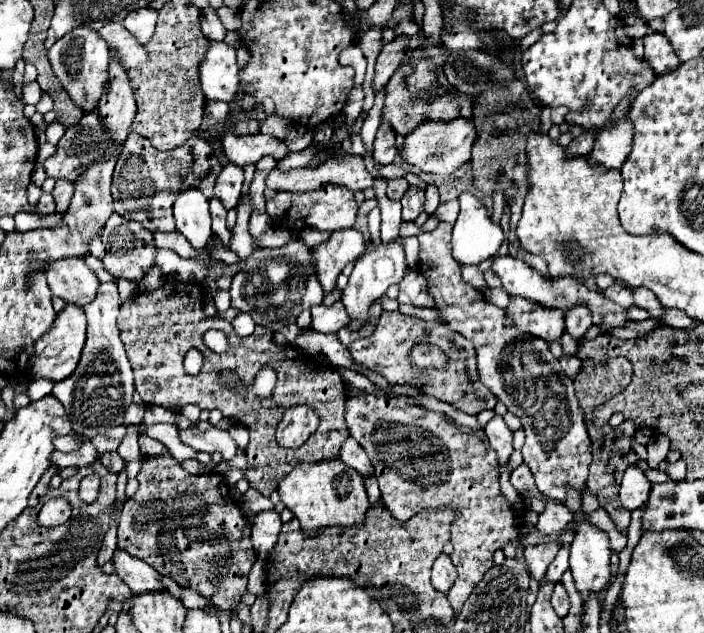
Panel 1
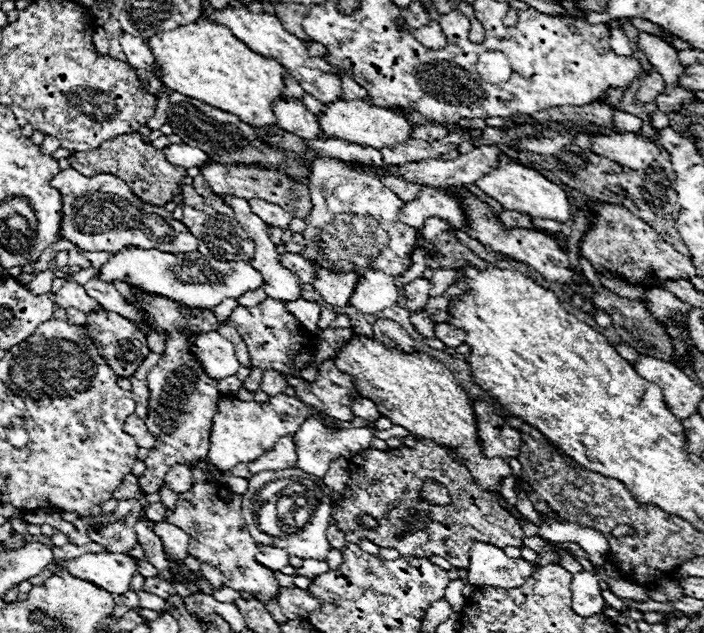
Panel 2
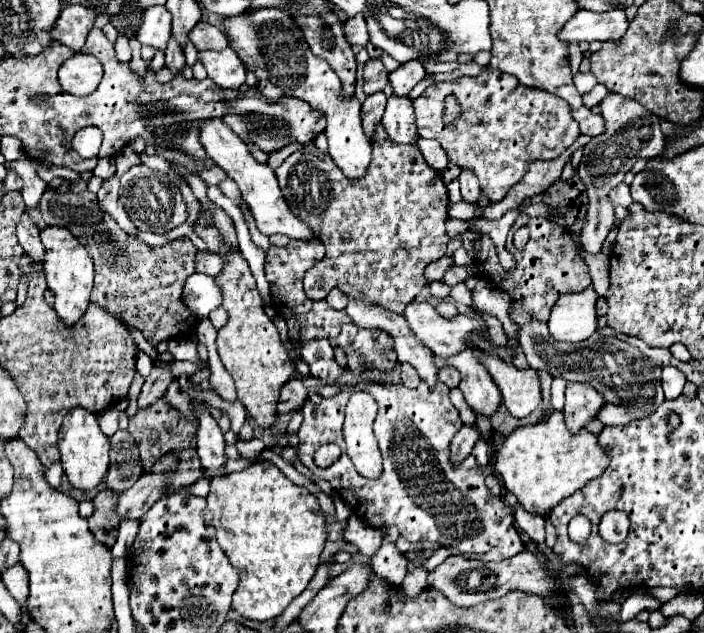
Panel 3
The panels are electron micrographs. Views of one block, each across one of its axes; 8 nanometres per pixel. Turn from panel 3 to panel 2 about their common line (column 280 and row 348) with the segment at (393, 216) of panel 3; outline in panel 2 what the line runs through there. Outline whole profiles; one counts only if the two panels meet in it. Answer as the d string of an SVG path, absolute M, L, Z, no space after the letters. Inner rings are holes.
M134 288L134 292L144 300L144 304L134 304L134 306L146 314L146 322L138 326L148 332L166 332L162 360L148 374L148 390L150 390L150 408L160 416L160 420L172 420L172 422L148 424L148 430L156 436L156 446L150 452L150 456L144 460L146 472L144 476L138 478L138 484L142 492L150 494L160 490L160 486L164 484L164 476L172 464L190 464L192 460L208 460L206 456L210 448L210 430L212 430L214 414L218 410L220 392L216 388L218 382L212 380L200 368L198 358L190 352L188 338L196 334L216 332L224 322L216 318L214 310L202 310L198 316L192 316L182 312L180 304L166 296L148 294L140 288ZM182 324L190 326L190 332L182 330Z

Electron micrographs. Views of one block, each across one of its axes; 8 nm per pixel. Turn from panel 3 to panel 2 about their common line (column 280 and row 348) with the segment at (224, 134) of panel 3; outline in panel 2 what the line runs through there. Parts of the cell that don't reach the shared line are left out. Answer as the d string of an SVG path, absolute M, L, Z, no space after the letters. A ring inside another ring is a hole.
M218 332L194 336L190 340L190 346L200 360L204 372L208 372L208 376L212 376L214 380L234 376L240 368L240 362L234 354L234 346Z

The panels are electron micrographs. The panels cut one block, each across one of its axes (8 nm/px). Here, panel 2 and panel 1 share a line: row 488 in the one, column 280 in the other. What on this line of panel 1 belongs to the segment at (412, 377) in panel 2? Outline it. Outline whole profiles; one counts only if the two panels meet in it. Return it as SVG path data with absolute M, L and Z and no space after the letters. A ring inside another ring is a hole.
M342 460L298 464L294 472L290 472L290 476L280 482L278 494L294 518L298 518L300 528L306 536L318 536L318 532L326 526L362 526L370 508L362 476L344 466Z

